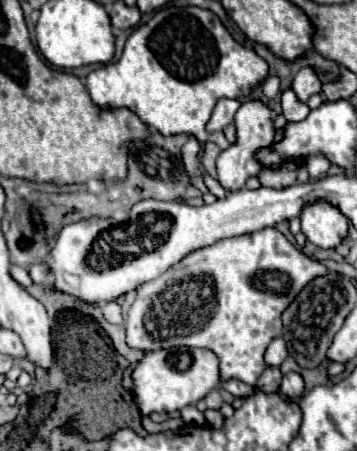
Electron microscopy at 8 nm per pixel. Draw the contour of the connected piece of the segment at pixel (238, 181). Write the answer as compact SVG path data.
M246 101L240 105L240 109L234 115L236 125L236 141L224 149L216 159L216 171L218 171L218 183L226 191L238 191L244 187L248 177L256 177L262 167L254 163L254 151L258 147L266 147L266 143L274 141L274 125L272 125L272 109L262 101Z

